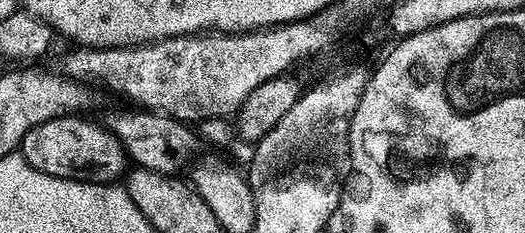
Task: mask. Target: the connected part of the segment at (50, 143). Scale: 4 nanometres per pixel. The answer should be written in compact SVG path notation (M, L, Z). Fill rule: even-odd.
M65 115L38 123L38 127L26 131L18 152L30 167L62 179L112 183L126 169L126 154L120 141L101 124L86 121L82 115Z

